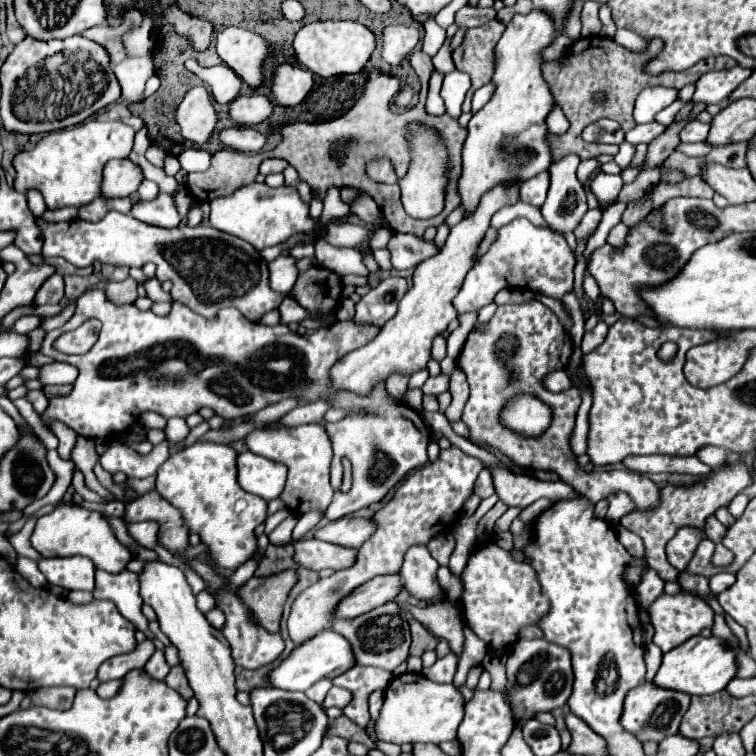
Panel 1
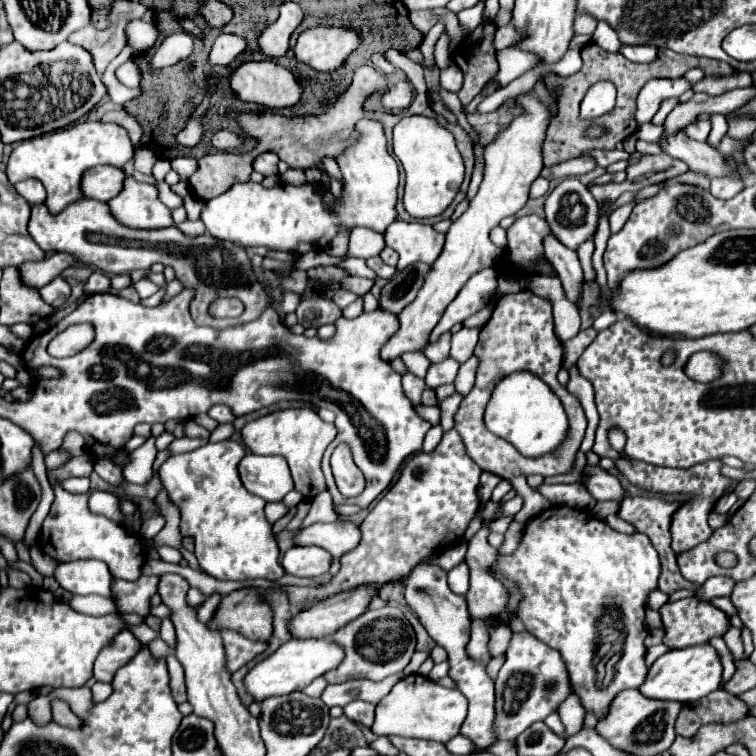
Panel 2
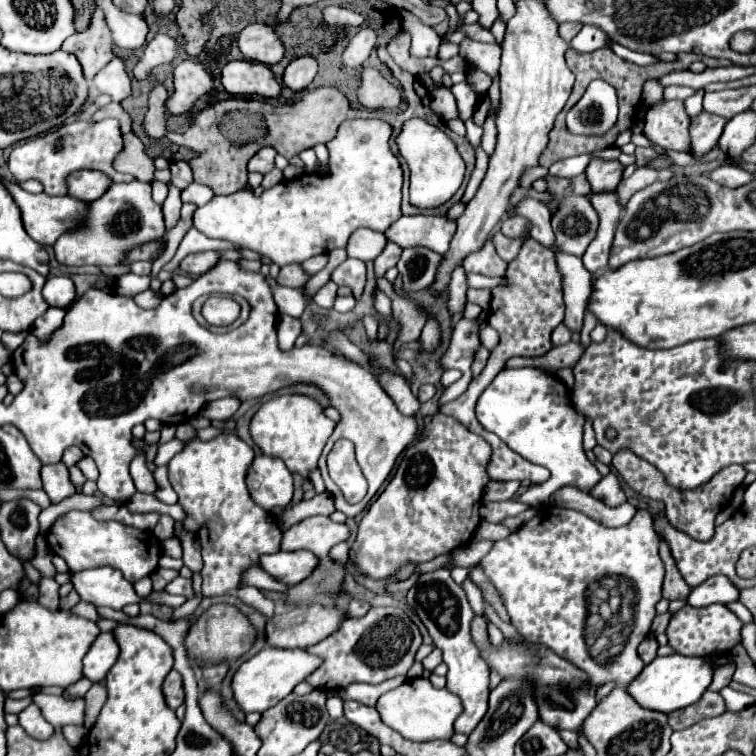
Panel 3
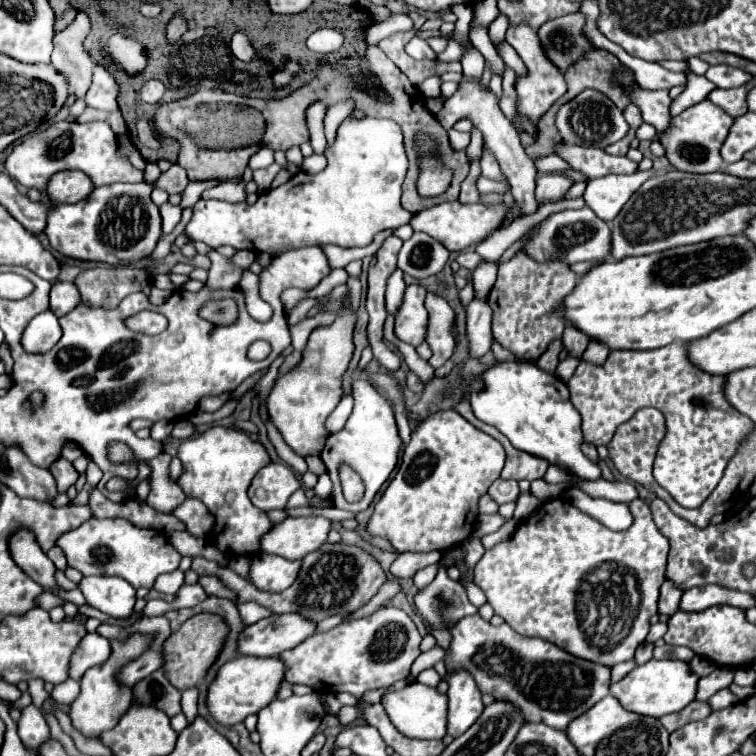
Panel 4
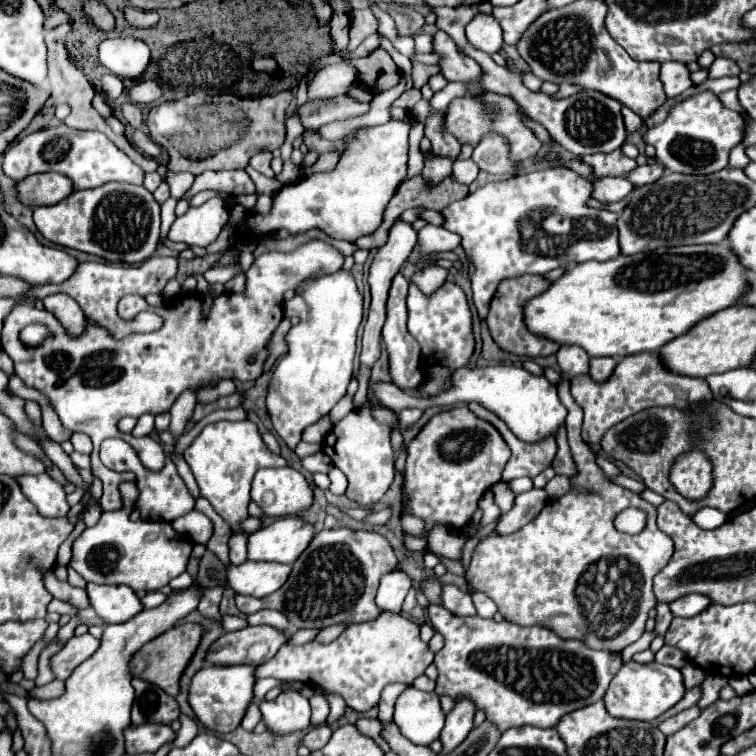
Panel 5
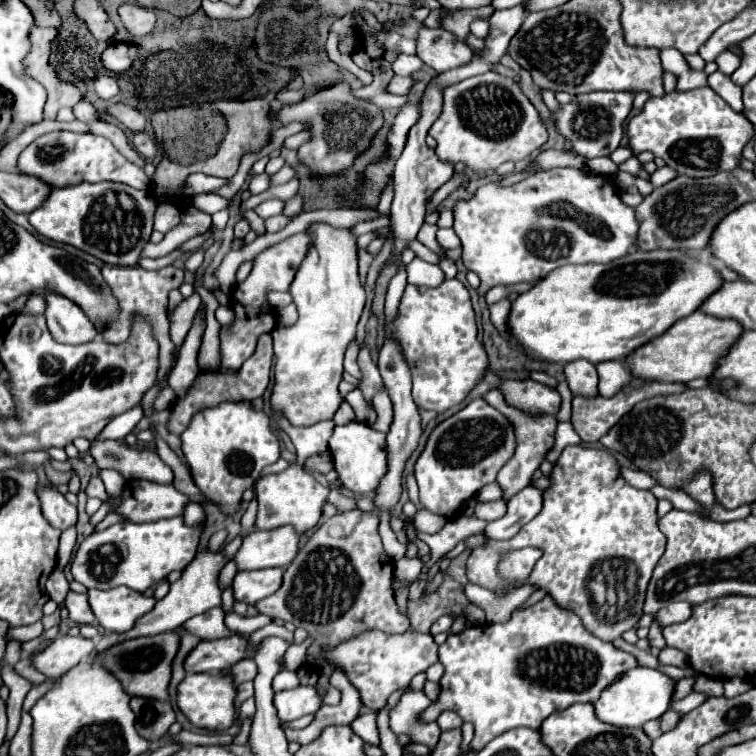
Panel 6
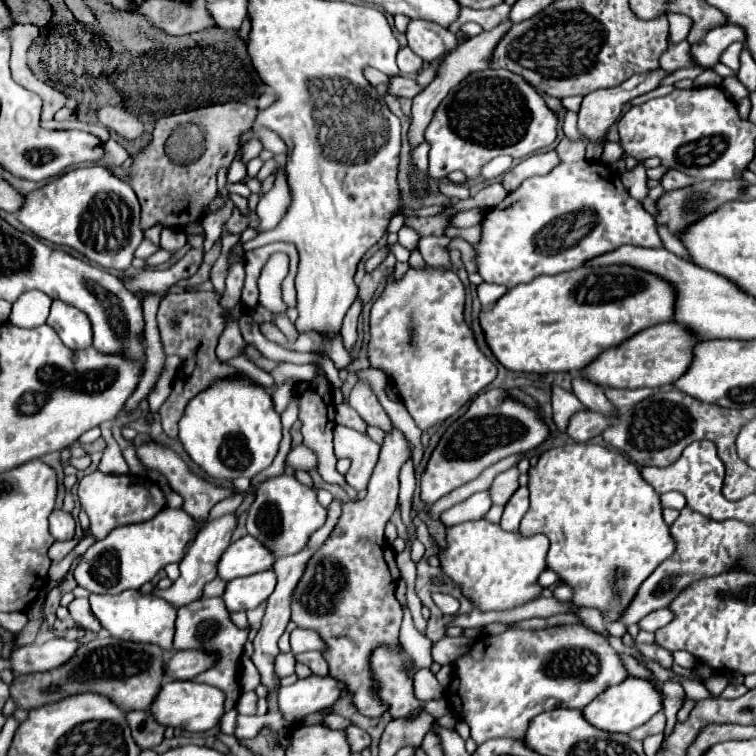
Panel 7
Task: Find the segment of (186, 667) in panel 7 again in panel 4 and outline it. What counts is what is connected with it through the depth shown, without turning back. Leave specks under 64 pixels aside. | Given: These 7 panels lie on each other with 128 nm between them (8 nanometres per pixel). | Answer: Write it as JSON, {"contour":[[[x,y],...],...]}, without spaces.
{"contour":[[[274,614],[252,626],[246,626],[238,634],[238,654],[272,658],[280,656],[314,634],[314,622],[298,614]]]}

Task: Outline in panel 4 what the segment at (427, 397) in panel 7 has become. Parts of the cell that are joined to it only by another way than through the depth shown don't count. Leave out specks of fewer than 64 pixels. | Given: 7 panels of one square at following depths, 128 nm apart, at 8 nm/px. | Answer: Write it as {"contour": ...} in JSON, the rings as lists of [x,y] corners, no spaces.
{"contour":[[[410,284],[404,294],[404,302],[396,314],[396,336],[402,342],[420,346],[426,342],[428,332],[428,312],[424,308],[426,290],[420,284]]]}

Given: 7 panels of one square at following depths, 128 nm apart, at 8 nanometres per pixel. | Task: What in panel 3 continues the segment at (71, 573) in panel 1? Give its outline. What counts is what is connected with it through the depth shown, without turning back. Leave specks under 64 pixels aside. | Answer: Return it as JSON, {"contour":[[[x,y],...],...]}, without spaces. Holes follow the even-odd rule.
{"contour":[[[94,568],[72,574],[72,586],[84,602],[122,610],[126,604],[140,602],[134,586],[114,568]],[[152,591],[151,595],[147,597],[151,602],[161,605],[169,605],[174,608],[181,606],[187,601],[183,596],[174,596],[168,594],[166,591]]]}

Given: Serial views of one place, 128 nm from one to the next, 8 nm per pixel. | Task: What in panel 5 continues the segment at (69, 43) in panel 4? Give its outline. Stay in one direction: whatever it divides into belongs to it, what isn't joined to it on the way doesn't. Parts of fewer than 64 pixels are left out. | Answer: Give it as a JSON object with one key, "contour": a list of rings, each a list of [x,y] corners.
{"contour":[[[62,24],[62,26],[58,26],[58,28],[54,28],[54,30],[46,30],[46,34],[44,34],[44,40],[46,40],[46,46],[48,46],[48,82],[50,82],[50,98],[58,104],[58,102],[66,102],[70,108],[72,108],[72,112],[70,112],[70,116],[64,120],[70,128],[74,128],[74,130],[100,130],[100,132],[104,132],[120,150],[124,150],[130,158],[132,158],[132,162],[136,162],[144,172],[154,172],[156,168],[158,168],[158,160],[152,160],[152,158],[146,158],[146,156],[142,156],[138,150],[134,150],[134,146],[124,138],[124,136],[116,136],[106,124],[104,124],[104,120],[100,118],[100,114],[92,108],[92,98],[94,98],[94,88],[90,86],[90,82],[84,78],[84,74],[68,60],[68,52],[66,52],[66,48],[64,48],[64,38],[66,38],[66,34],[70,32],[70,24]]]}

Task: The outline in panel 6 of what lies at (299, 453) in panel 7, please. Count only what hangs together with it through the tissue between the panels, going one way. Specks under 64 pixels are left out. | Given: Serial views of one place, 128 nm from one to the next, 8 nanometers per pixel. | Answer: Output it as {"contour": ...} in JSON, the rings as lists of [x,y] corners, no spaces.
{"contour":[[[326,452],[313,455],[306,460],[305,467],[318,471],[322,474],[327,474],[328,472],[333,470],[333,462],[331,459],[331,455],[329,456],[328,452],[327,457]]]}

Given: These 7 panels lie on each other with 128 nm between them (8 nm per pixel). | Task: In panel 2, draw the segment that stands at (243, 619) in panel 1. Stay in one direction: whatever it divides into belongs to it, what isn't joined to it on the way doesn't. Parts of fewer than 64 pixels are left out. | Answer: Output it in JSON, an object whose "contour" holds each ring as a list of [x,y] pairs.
{"contour":[[[224,630],[222,640],[224,640],[224,650],[226,650],[226,670],[228,672],[236,672],[240,666],[250,662],[256,654],[266,650],[266,642],[252,642],[232,630]]]}

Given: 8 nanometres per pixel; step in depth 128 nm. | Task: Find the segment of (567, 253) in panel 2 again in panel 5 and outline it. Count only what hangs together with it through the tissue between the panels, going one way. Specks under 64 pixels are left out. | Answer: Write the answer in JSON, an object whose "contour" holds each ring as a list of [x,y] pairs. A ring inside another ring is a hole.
{"contour":[[[438,30],[434,36],[432,36],[432,46],[434,46],[434,54],[440,56],[440,72],[442,76],[448,80],[448,82],[472,82],[468,94],[476,94],[476,92],[482,92],[476,82],[478,82],[478,76],[480,76],[480,66],[464,56],[458,46],[454,44],[454,40],[450,36],[446,36],[446,32]],[[488,134],[480,144],[474,148],[472,160],[478,164],[480,170],[496,174],[496,172],[518,172],[518,164],[508,160],[508,144],[498,134]],[[562,346],[556,356],[558,356],[560,372],[568,380],[574,380],[576,376],[588,374],[588,360],[590,360],[590,356],[582,348],[578,348],[578,346]]]}

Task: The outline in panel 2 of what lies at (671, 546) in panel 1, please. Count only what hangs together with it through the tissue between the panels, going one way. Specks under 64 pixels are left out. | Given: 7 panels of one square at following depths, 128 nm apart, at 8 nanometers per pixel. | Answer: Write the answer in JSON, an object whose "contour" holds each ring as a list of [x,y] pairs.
{"contour":[[[626,458],[616,460],[616,468],[630,480],[630,484],[642,490],[656,492],[656,494],[688,494],[690,496],[690,500],[686,500],[672,516],[670,532],[672,532],[672,550],[676,554],[688,548],[694,548],[712,536],[712,528],[708,526],[708,516],[714,510],[716,502],[726,494],[726,490],[732,484],[732,478],[726,478],[722,474],[722,466],[724,464],[720,460],[708,460],[690,470],[676,470],[676,468],[660,468],[660,466],[638,462],[638,460],[626,460]]]}

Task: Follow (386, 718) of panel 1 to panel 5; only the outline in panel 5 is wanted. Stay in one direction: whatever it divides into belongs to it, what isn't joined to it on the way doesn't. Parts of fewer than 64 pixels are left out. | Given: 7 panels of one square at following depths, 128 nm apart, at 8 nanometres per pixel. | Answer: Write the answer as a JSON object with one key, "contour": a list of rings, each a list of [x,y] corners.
{"contour":[[[408,686],[395,702],[394,724],[414,744],[430,745],[444,727],[438,696]]]}

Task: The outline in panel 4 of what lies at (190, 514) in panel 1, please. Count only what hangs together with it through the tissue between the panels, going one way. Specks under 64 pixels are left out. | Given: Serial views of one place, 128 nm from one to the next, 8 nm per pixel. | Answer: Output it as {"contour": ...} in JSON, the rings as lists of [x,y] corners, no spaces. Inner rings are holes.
{"contour":[[[212,426],[196,438],[184,440],[178,448],[178,458],[184,464],[184,472],[178,478],[184,494],[200,498],[216,518],[216,534],[210,534],[210,542],[222,552],[240,556],[258,552],[260,536],[272,528],[272,522],[250,502],[246,490],[256,472],[272,462],[266,448],[234,426]],[[200,576],[200,584],[202,584],[202,588],[206,590],[206,594],[208,596],[220,596],[220,598],[230,598],[230,600],[234,600],[236,604],[238,604],[238,600],[236,600],[236,594],[232,592],[232,590],[228,590],[218,578],[212,578],[212,576]],[[240,602],[240,604],[238,604],[238,610],[240,610],[242,622],[244,622],[246,626],[250,626],[250,624],[262,620],[262,618],[272,616],[272,612],[270,612],[268,608],[262,608],[262,606],[254,604],[254,602]]]}

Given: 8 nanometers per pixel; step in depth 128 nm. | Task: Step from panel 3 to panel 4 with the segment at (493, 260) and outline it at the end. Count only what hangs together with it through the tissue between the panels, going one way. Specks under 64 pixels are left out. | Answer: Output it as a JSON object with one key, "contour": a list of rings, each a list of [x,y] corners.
{"contour":[[[464,250],[464,252],[460,252],[460,254],[458,254],[456,262],[458,262],[462,268],[474,270],[474,268],[476,268],[476,264],[480,264],[480,262],[482,262],[482,258],[480,258],[474,250]]]}

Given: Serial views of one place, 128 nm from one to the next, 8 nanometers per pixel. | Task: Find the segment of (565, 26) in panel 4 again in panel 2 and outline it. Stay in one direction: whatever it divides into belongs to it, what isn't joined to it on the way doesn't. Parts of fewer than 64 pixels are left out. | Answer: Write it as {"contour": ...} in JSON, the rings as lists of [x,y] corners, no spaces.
{"contour":[[[580,14],[576,20],[574,20],[574,34],[584,34],[584,36],[592,36],[596,30],[596,20],[586,16],[586,14]]]}

